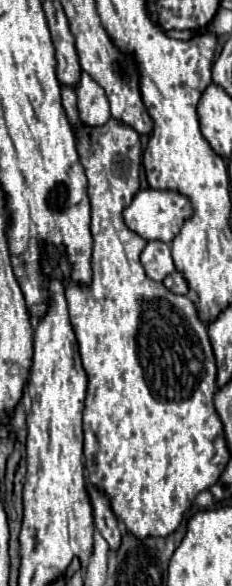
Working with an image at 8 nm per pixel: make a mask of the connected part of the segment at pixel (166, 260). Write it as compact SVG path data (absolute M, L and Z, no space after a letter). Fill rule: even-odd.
M150 241L142 251L142 265L150 279L162 281L176 269L170 255L170 245L162 241Z

